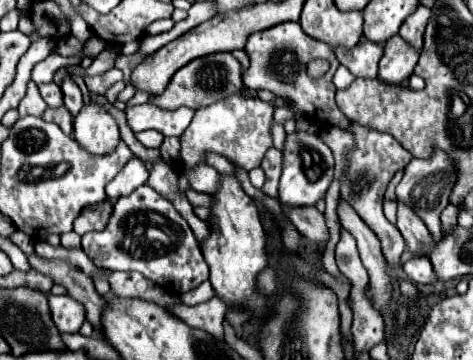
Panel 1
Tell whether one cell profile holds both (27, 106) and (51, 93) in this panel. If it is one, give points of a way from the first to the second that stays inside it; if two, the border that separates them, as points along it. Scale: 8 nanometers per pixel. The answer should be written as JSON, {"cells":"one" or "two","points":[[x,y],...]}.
{"cells":"two","points":[[38,86],[41,97],[43,98],[43,101],[47,104],[47,107]]}

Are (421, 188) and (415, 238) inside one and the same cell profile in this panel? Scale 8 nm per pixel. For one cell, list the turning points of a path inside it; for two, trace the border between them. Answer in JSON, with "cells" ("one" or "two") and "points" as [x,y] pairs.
{"cells":"two","points":[[398,202],[401,202],[401,205],[409,206],[409,209],[412,209],[424,221],[430,234],[439,241]]}

